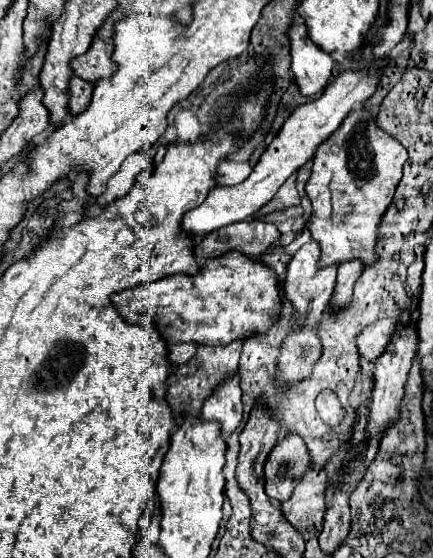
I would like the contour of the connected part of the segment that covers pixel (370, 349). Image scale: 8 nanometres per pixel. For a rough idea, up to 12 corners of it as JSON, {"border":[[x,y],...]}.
{"border":[[383,318],[357,334],[359,354],[375,362],[391,340],[395,322]]}

